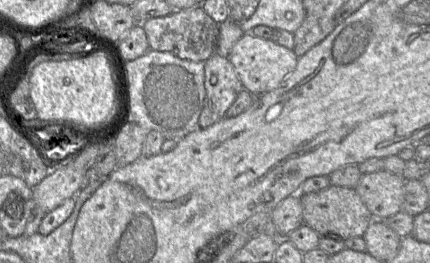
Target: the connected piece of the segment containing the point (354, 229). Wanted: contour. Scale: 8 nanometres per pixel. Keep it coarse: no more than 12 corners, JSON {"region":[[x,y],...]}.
{"region":[[355,188],[301,195],[304,224],[343,240],[375,220]]}

